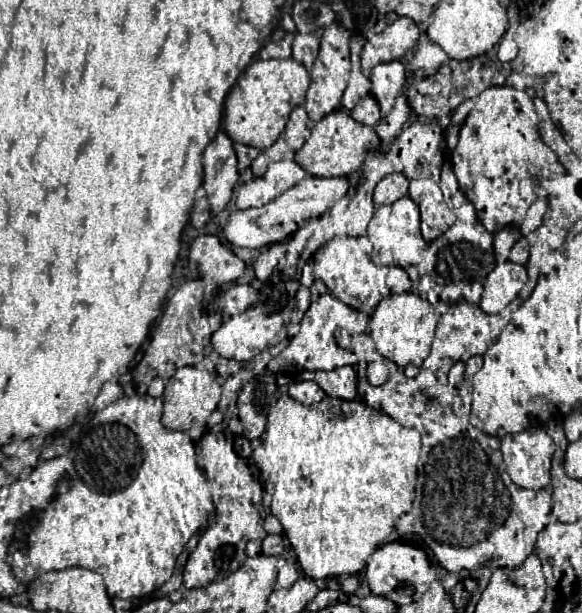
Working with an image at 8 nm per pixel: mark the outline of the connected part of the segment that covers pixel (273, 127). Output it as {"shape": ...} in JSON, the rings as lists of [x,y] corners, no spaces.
{"shape":[[[254,60],[244,74],[236,80],[234,88],[230,90],[226,102],[224,102],[224,128],[228,136],[244,146],[254,146],[258,150],[264,150],[272,146],[278,136],[284,132],[284,124],[288,114],[304,102],[304,92],[310,86],[310,72],[302,66],[296,64],[296,60]]]}

